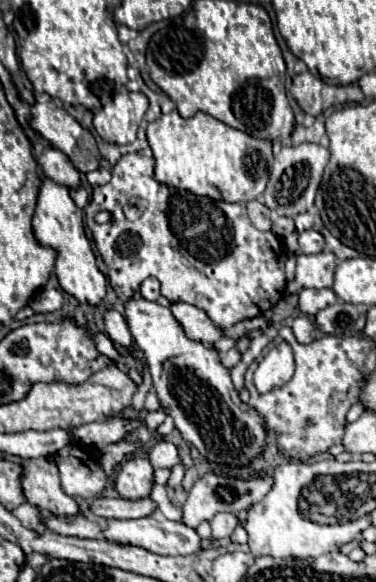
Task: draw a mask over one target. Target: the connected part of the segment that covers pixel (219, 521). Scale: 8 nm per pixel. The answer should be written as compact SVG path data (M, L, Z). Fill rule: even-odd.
M217 513L211 519L211 529L213 529L213 537L229 537L231 531L237 527L239 517L233 513Z

